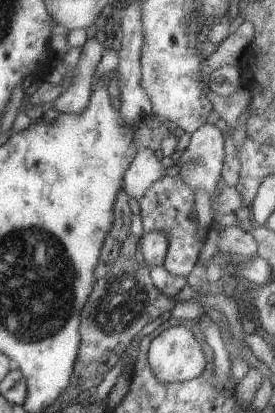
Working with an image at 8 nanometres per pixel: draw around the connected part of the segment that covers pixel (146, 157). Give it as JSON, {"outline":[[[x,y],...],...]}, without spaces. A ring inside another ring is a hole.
{"outline":[[[140,147],[130,161],[122,177],[122,189],[129,197],[141,199],[143,194],[154,184],[154,181],[163,176],[177,175],[174,167],[164,169],[156,159],[154,151]]]}

